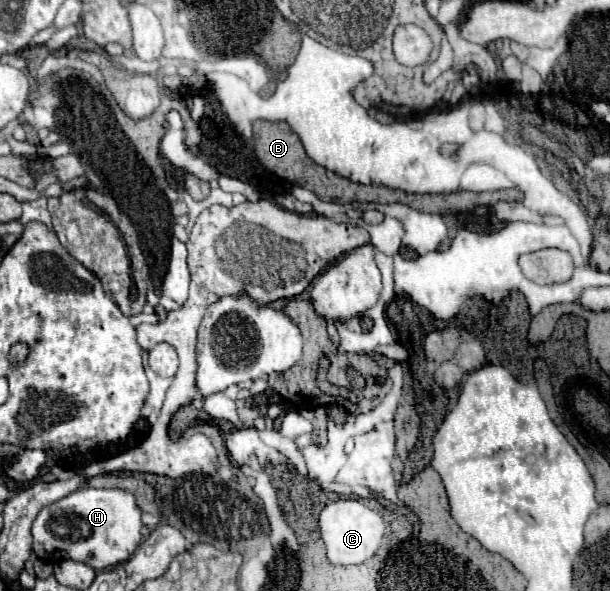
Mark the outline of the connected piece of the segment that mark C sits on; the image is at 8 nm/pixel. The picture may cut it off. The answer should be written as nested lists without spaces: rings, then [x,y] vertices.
[[[361,497],[336,500],[336,502],[328,504],[320,512],[320,528],[322,528],[322,538],[324,538],[326,550],[328,550],[328,560],[332,564],[340,564],[340,566],[360,564],[364,560],[381,558],[382,554],[388,555],[402,541],[408,539],[413,530],[405,516],[387,510],[374,498]]]

